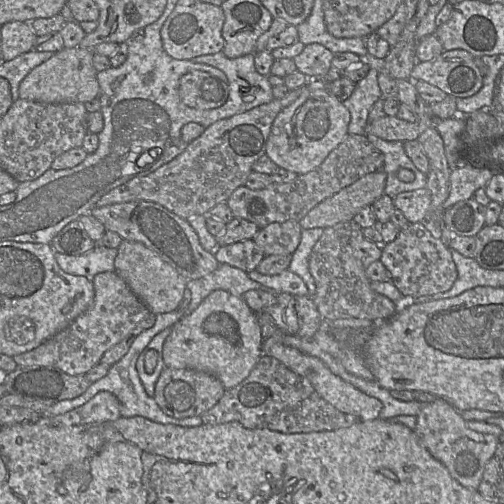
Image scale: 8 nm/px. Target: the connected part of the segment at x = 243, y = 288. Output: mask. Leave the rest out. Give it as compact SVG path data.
M219 264L212 273L187 281L187 288L191 293L191 301L186 309L186 315L193 312L215 290L225 290L234 296L242 297L249 290L266 289L252 280L248 273L228 264Z

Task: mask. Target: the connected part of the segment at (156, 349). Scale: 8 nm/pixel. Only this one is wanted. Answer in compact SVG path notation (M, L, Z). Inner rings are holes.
M172 328L158 333L141 352L136 362L136 370L146 393L154 397L156 382L165 367L162 350Z

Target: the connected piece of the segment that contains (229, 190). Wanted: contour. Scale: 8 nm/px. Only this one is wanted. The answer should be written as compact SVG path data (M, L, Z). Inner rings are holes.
M302 87L288 91L282 99L273 99L249 111L221 119L209 127L176 158L157 170L132 178L103 195L96 207L144 200L155 202L172 213L188 219L192 215L208 215L220 203L245 184L253 164L266 154L266 144L276 116L302 93Z

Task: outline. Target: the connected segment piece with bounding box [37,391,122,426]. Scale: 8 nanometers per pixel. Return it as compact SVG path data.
M101 391L82 406L61 415L42 415L37 422L42 425L74 426L114 421L120 417L117 397L111 392Z

